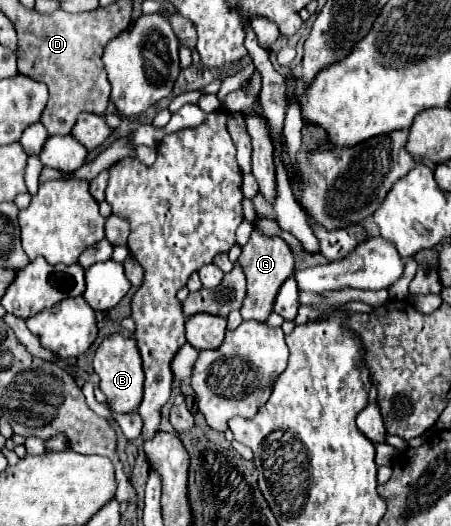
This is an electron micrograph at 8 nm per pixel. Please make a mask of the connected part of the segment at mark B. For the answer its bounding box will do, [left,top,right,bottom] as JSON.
[93,334,143,414]

